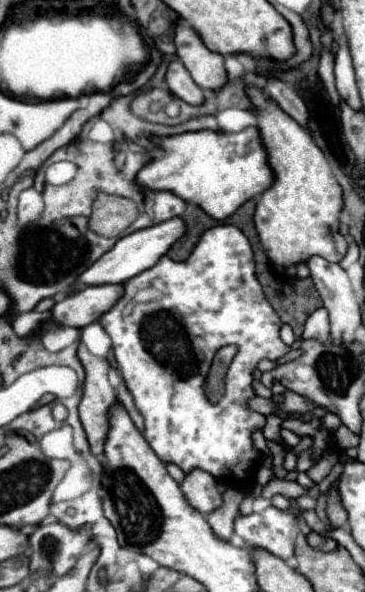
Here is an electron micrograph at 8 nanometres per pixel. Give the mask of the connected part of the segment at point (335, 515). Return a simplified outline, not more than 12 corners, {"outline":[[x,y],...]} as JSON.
{"outline":[[336,482],[328,492],[330,528],[346,524],[346,512],[338,502]]}

